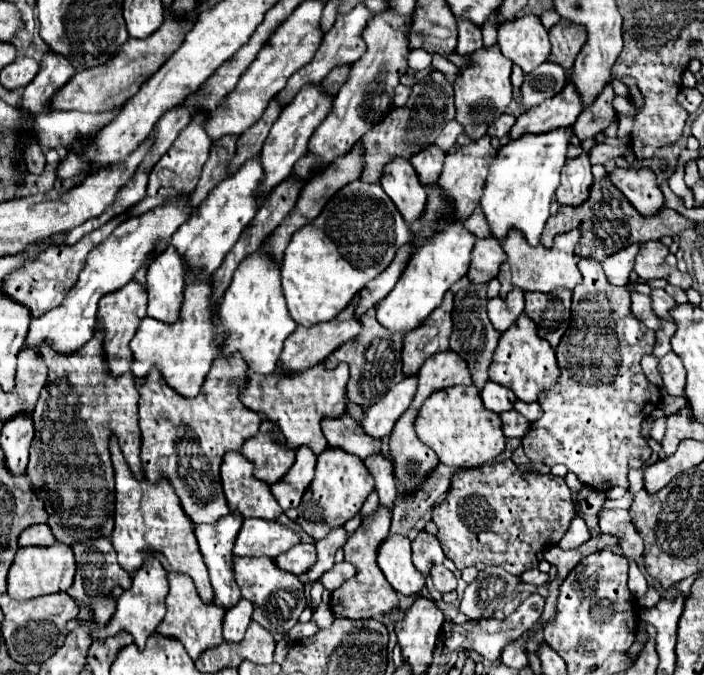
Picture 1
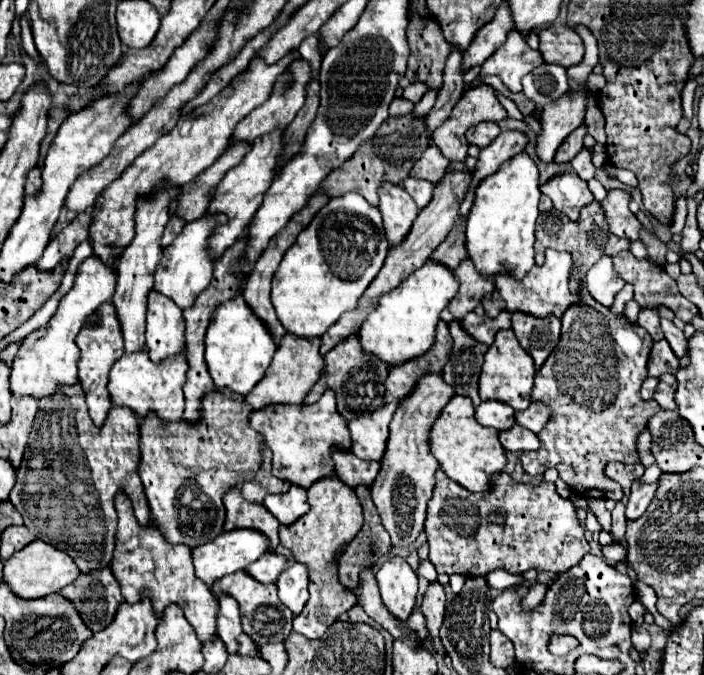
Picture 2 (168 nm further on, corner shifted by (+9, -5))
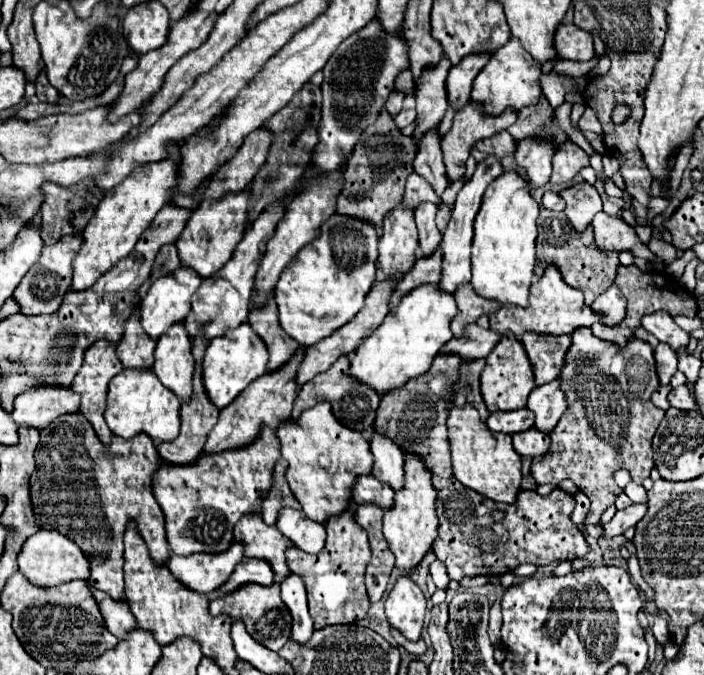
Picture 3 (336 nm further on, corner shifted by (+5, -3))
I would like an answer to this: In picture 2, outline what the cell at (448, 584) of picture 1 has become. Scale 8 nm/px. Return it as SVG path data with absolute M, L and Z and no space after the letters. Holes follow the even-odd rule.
M439 582L429 584L429 590L421 602L421 614L425 616L425 622L429 628L429 640L435 648L435 652L445 656L447 652L439 640L439 628L441 628L443 614L445 614L445 592L443 592L443 586Z

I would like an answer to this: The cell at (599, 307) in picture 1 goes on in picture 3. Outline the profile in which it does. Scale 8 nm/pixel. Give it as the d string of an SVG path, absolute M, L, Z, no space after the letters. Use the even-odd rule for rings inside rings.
M577 328L571 334L571 346L565 354L565 364L559 372L559 380L561 390L567 398L567 410L549 434L549 452L541 456L541 460L533 460L531 474L537 484L557 484L565 478L573 480L575 486L591 500L591 510L587 514L585 524L597 524L607 506L615 504L615 498L623 492L619 486L615 486L613 472L619 468L627 468L631 472L631 478L641 484L653 468L651 440L655 436L657 426L665 418L665 412L649 402L649 394L653 394L653 390L659 386L653 348L651 344L635 336L629 338L625 346L617 346L615 342L603 342L601 338L597 338L591 328Z

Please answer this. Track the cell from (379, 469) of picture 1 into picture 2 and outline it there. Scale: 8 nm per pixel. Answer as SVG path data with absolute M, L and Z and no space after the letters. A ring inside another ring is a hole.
M359 486L355 490L355 494L363 506L365 524L363 524L361 532L355 536L355 540L347 544L347 548L339 560L339 580L343 586L347 586L351 590L359 588L361 568L365 568L365 564L373 566L391 548L389 534L383 528L379 512L371 500L371 490L365 486Z

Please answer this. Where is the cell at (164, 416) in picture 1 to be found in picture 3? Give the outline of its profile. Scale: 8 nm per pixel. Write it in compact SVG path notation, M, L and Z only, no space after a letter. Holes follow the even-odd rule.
M261 426L259 436L243 448L205 454L205 456L199 456L195 462L183 464L183 466L161 460L161 466L153 474L151 488L157 504L165 514L165 530L167 530L167 542L171 546L171 552L181 556L195 554L195 552L211 552L211 554L225 552L225 548L229 548L233 540L233 526L237 518L241 518L241 514L247 514L247 512L259 512L261 498L265 496L265 490L271 488L273 466L279 458L281 458L281 452L279 452L279 440L275 432L269 426Z

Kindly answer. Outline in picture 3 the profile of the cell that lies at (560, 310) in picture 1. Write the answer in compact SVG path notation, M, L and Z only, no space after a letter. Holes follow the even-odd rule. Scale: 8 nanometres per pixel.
M525 332L521 336L521 342L527 350L531 364L533 364L535 384L541 386L541 384L555 380L557 374L559 374L561 362L565 358L565 350L569 348L571 336L569 334L553 336L553 334Z

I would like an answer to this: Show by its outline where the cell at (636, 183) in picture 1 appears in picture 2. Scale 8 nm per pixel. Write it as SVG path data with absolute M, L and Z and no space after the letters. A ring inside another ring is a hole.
M611 190L607 198L601 202L605 212L605 220L609 224L609 232L619 238L637 240L641 222L629 210L629 194L623 190Z

